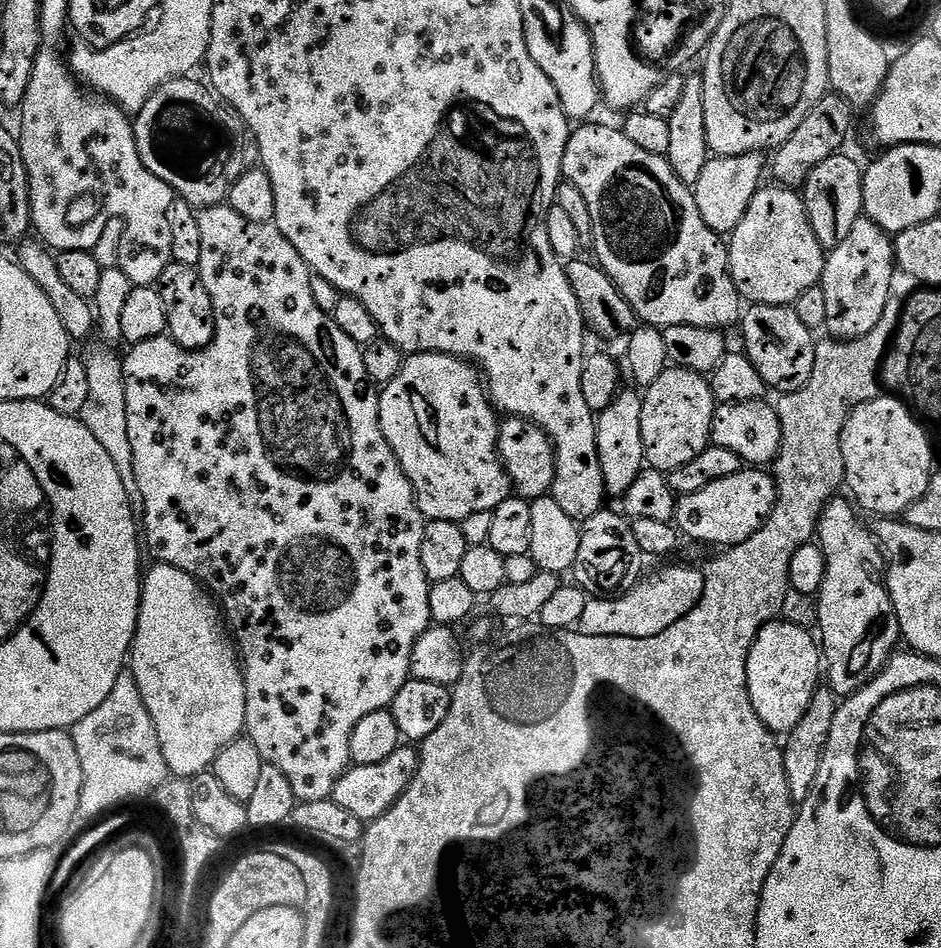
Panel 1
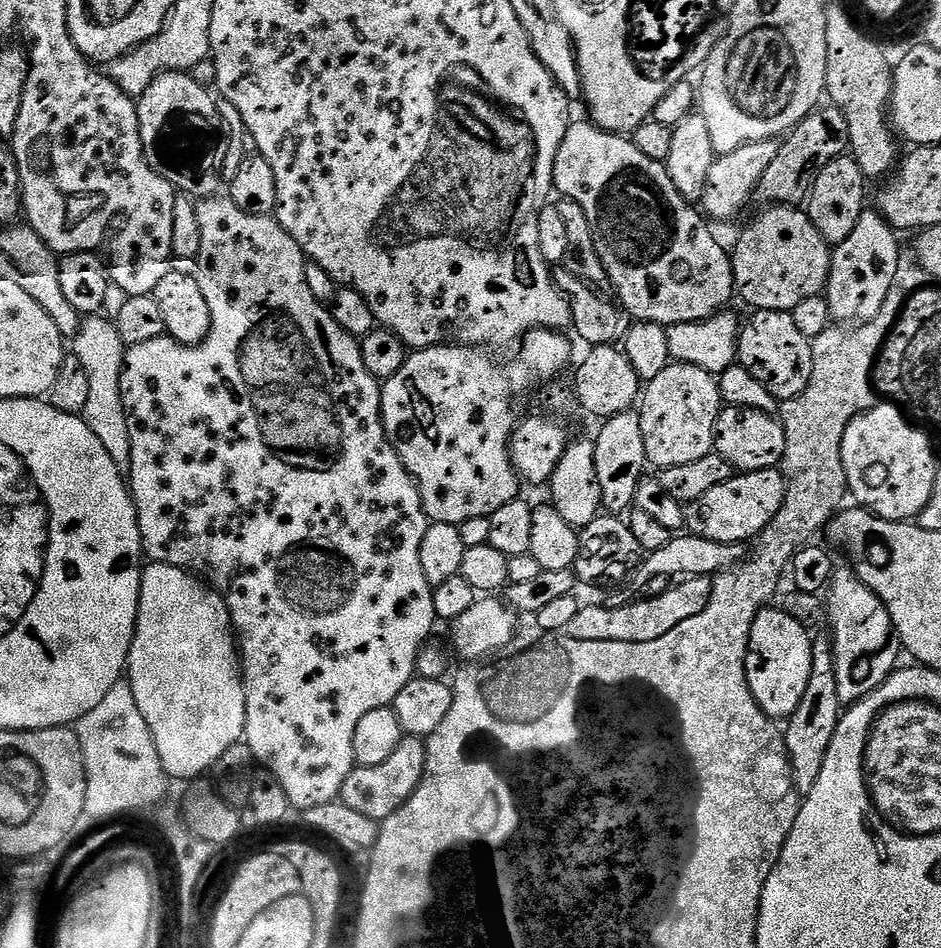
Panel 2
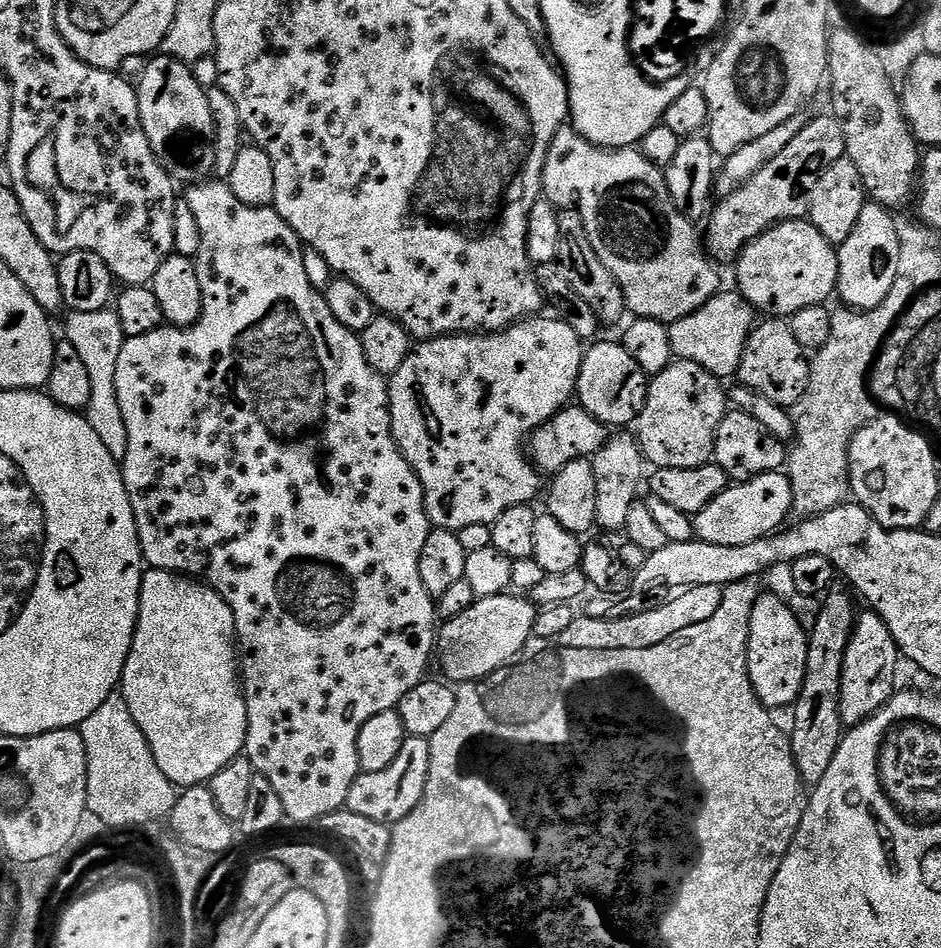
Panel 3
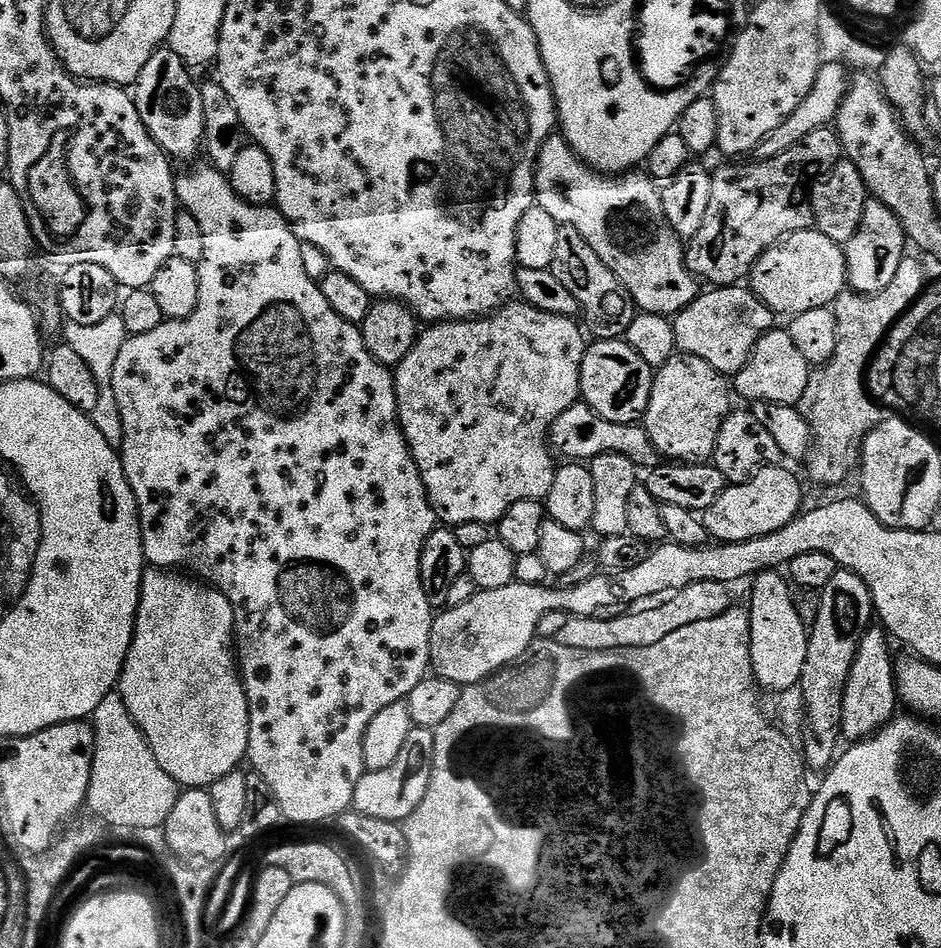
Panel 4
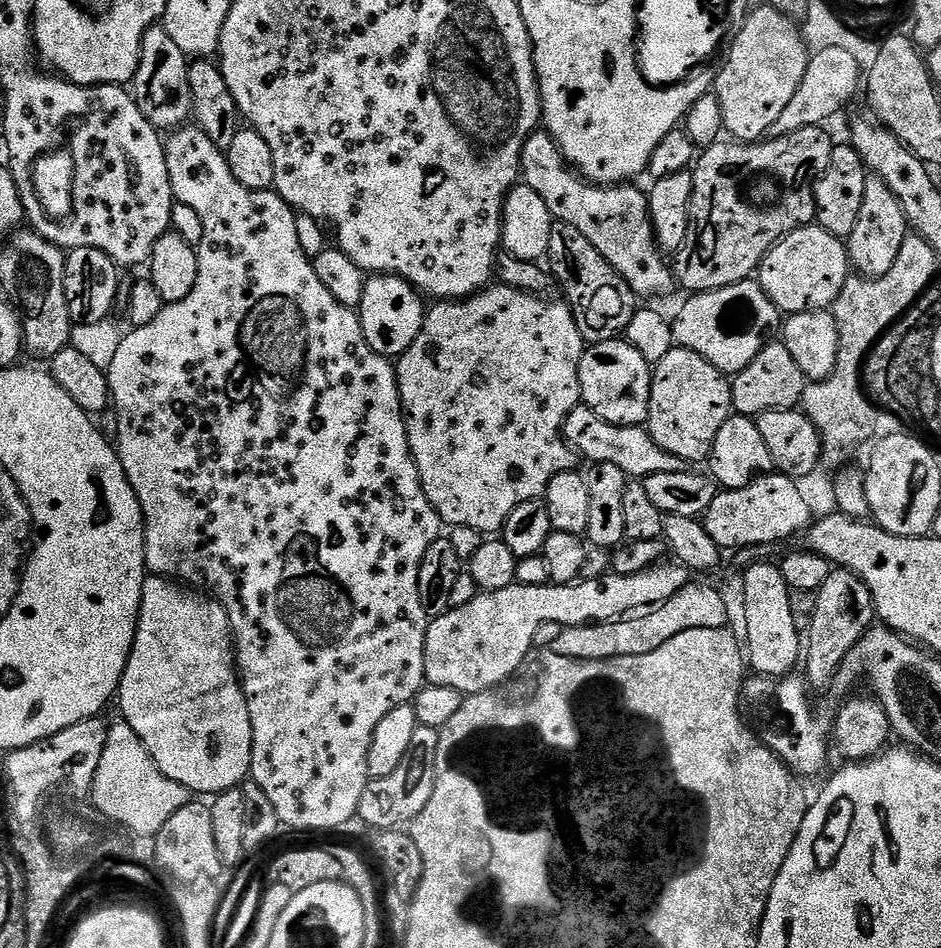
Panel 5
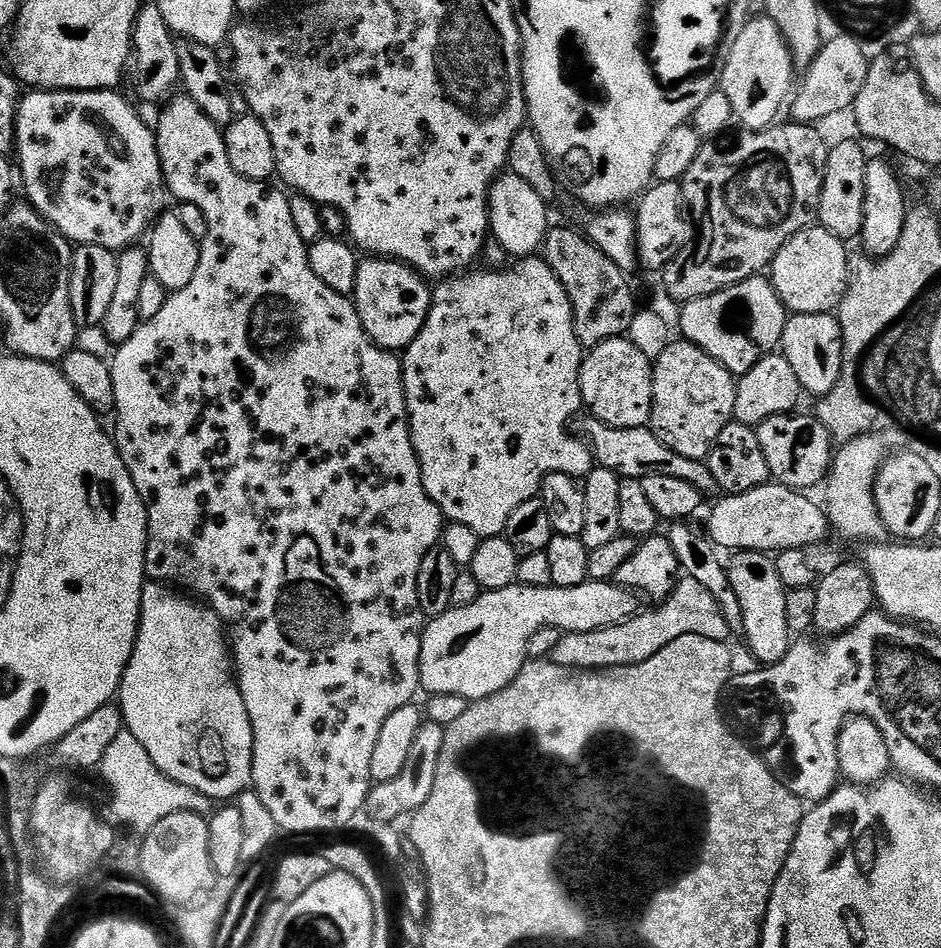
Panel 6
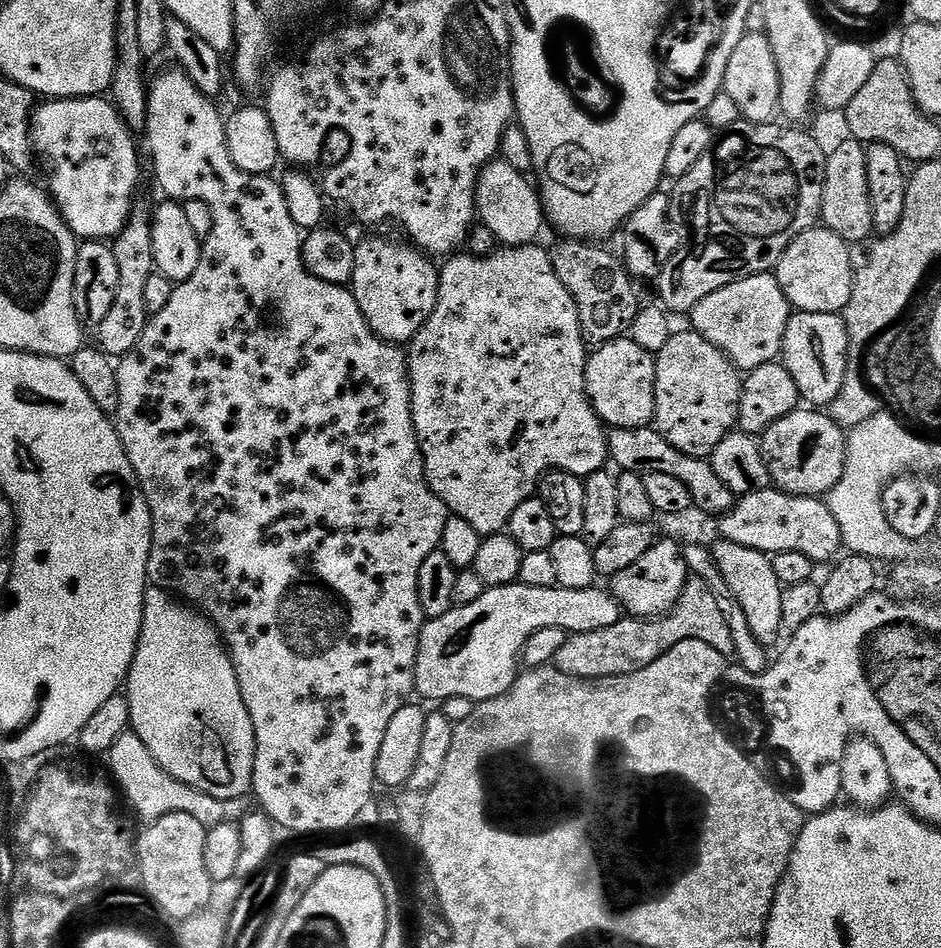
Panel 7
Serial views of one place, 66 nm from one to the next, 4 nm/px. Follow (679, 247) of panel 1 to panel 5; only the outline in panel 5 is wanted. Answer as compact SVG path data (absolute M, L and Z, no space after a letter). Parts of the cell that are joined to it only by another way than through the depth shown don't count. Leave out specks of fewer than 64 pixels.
M537 130L529 134L524 146L522 148L522 158L520 159L520 175L523 183L530 186L530 190L534 190L534 194L538 194L538 198L542 198L542 202L546 202L546 206L550 210L550 214L561 224L569 224L575 226L581 234L586 234L586 238L590 241L590 246L594 246L594 250L598 250L598 254L602 254L602 258L606 258L606 262L610 262L610 266L614 266L614 270L623 280L626 281L631 287L633 292L636 293L637 297L644 298L644 296L664 296L671 288L674 288L674 272L666 261L665 253L661 252L659 244L656 242L656 231L652 225L652 215L648 209L648 197L642 191L632 188L631 183L625 182L619 186L601 186L598 184L591 183L584 179L583 176L577 174L570 167L567 160L560 153L560 148L554 142L554 138L546 130Z

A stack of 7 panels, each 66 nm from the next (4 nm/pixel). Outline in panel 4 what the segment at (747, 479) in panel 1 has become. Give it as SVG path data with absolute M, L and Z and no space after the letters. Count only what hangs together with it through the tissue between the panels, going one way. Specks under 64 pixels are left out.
M784 466L764 468L744 484L725 487L724 492L703 513L704 529L713 541L721 544L737 544L750 538L762 538L766 534L774 534L774 530L782 530L791 520L801 515L800 480Z

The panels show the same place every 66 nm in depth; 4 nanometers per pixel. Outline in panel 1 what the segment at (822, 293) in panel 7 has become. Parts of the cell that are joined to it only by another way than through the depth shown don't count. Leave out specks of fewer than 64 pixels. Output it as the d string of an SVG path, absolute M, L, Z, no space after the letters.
M762 186L756 191L746 210L746 218L730 233L726 244L728 268L745 301L792 306L798 297L819 285L826 250L810 226L803 195L790 188L775 187Z

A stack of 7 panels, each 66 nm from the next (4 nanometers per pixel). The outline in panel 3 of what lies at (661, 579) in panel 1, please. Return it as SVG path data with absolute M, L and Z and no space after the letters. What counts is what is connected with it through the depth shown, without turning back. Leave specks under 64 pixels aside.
M694 586L683 589L679 594L673 595L669 604L661 608L652 608L649 612L636 612L633 616L620 616L617 620L607 620L604 616L577 615L562 630L559 638L561 648L570 650L638 650L649 648L674 634L687 628L696 628L698 622L706 622L714 618L718 606L722 606L724 588L718 586Z

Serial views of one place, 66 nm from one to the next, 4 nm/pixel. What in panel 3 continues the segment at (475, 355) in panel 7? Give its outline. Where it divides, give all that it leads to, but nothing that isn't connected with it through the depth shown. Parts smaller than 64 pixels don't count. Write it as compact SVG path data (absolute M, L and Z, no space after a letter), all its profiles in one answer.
M537 314L531 318L518 320L509 328L501 328L498 332L487 334L453 334L451 336L437 336L435 340L417 343L409 352L406 362L398 366L396 373L388 380L388 413L392 419L392 436L400 452L410 462L420 479L424 491L424 509L428 515L428 523L433 529L445 528L448 532L458 533L466 526L479 524L492 525L510 506L532 504L535 496L540 492L541 473L536 471L526 451L526 441L538 426L542 426L560 409L569 407L570 401L576 396L576 383L580 367L584 361L585 345L570 330L568 321L563 318L557 320L543 320L543 315Z

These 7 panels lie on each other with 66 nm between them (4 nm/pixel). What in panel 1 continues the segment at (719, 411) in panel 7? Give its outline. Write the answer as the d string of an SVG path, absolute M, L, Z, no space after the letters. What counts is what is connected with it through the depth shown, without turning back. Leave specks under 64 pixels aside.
M670 366L654 382L642 392L642 442L647 467L657 472L670 473L678 470L678 466L686 466L698 458L712 444L712 419L716 413L716 399L712 393L712 385L699 372L691 372L685 368Z

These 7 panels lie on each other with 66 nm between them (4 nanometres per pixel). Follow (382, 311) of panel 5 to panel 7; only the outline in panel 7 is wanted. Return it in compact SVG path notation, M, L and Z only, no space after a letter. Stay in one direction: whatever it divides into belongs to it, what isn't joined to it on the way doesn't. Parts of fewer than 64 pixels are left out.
M364 240L354 248L352 297L358 302L358 310L362 310L372 333L393 346L411 342L438 302L440 273L437 265L432 265L435 263L431 259L408 248L392 240Z

